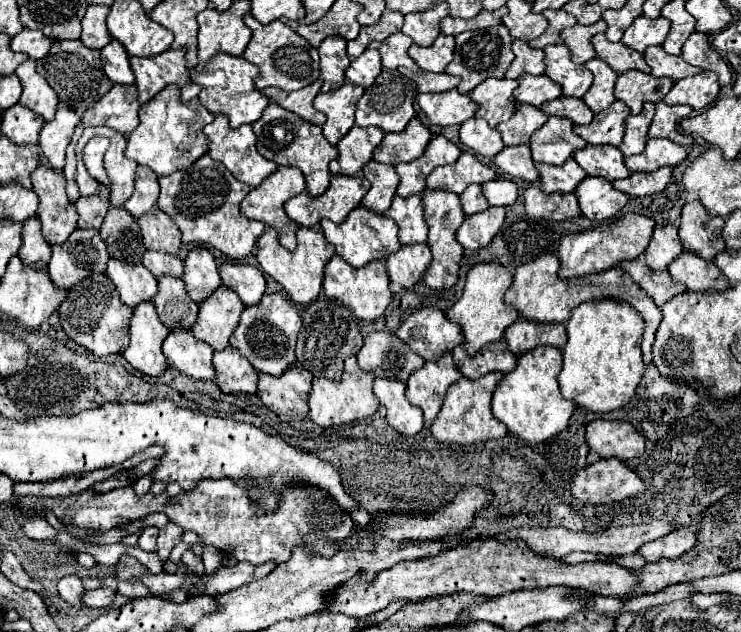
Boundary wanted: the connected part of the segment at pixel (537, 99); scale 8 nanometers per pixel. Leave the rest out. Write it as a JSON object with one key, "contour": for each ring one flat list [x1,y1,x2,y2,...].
{"contour":[[520,76,518,78,518,88,514,90,516,102,526,102,536,108,540,108,548,100,556,100,562,96,562,90,556,82,552,82,548,76]]}

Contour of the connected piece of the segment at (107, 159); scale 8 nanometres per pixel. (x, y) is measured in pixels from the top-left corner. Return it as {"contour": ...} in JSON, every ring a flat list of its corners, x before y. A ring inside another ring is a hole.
{"contour":[[90,126,90,128,86,128,82,138,78,140,76,148,84,148,84,144,96,134,110,138,110,148,108,148,108,152,104,156,104,166,106,166,108,176,112,180,110,204,112,206,124,206,124,202,132,196,134,180,136,180,136,166,138,164,124,156,126,136,112,130,112,128,106,128,106,126]]}

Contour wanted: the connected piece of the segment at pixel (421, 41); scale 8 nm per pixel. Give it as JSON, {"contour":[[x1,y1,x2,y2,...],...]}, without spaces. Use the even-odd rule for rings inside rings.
{"contour":[[442,2,428,12,406,14,402,32,414,40,418,46,430,46,440,34,440,22,448,16,448,4]]}

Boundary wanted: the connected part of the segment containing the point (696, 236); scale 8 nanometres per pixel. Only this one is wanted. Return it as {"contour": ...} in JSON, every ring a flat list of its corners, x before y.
{"contour":[[700,200,684,204,680,218,680,240,684,252,692,252,704,260,712,260,724,250,722,240,724,218,710,216]]}

